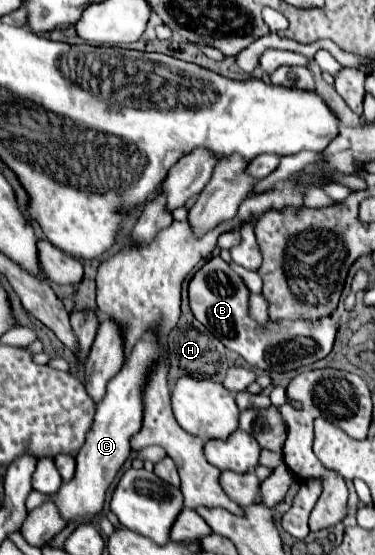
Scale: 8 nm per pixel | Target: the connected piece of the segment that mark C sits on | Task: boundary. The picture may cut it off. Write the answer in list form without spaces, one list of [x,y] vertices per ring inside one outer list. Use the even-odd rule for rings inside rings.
[[[144,335],[140,339],[140,343],[136,343],[136,347],[132,349],[130,357],[126,359],[122,371],[108,383],[106,397],[96,405],[94,425],[92,425],[90,433],[86,435],[84,447],[76,455],[76,473],[74,473],[72,481],[64,483],[60,487],[60,491],[56,491],[52,497],[44,497],[42,493],[32,491],[28,495],[28,501],[26,501],[28,512],[40,507],[42,503],[50,501],[60,511],[60,517],[64,519],[66,527],[76,525],[78,519],[88,519],[88,523],[92,523],[96,517],[100,517],[102,507],[104,507],[104,499],[106,499],[106,489],[110,487],[118,469],[124,465],[124,461],[130,455],[130,443],[128,441],[142,427],[140,387],[144,385],[144,375],[148,373],[150,365],[156,359],[160,359],[160,355],[162,355],[162,347],[160,347],[160,343],[156,341],[154,335]],[[126,365],[132,365],[132,399],[130,401],[126,399]]]

